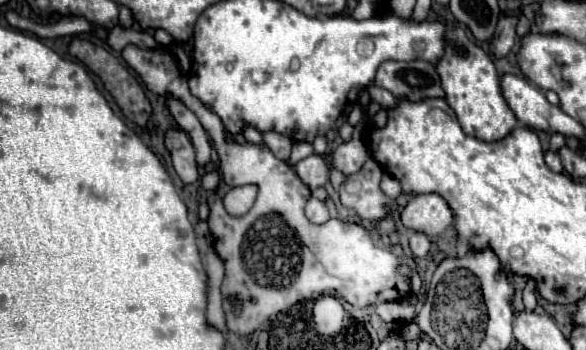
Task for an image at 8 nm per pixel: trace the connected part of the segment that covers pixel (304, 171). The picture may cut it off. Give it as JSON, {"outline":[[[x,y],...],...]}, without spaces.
{"outline":[[[309,155],[293,165],[293,171],[311,191],[325,185],[325,181],[329,179],[329,169],[331,169],[329,161],[319,155]]]}

